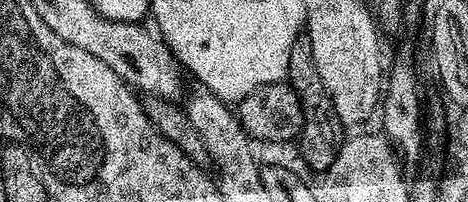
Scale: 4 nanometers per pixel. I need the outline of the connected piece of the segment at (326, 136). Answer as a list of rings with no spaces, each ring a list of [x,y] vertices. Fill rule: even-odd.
[[[305,33],[299,34],[293,41],[286,79],[301,101],[303,122],[298,144],[300,143],[302,147],[302,155],[310,168],[325,173],[339,154],[346,135],[344,134],[346,127],[336,113],[335,104],[332,103],[331,96],[328,95],[327,88],[320,78],[320,71],[317,70],[315,59],[312,57],[311,40]]]

